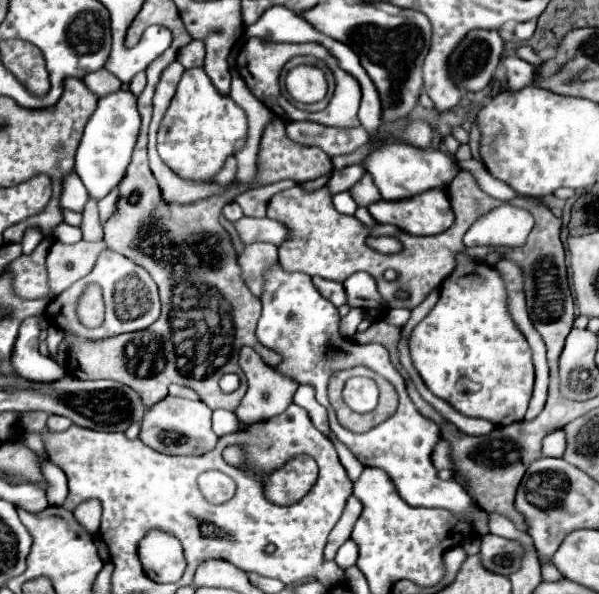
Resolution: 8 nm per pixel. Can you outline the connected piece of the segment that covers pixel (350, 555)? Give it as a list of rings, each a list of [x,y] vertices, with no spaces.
[[[348,539],[348,541],[338,549],[338,553],[336,553],[336,563],[338,563],[342,569],[346,569],[346,567],[350,567],[350,565],[356,565],[356,559],[358,559],[358,547],[354,545],[352,539]]]

